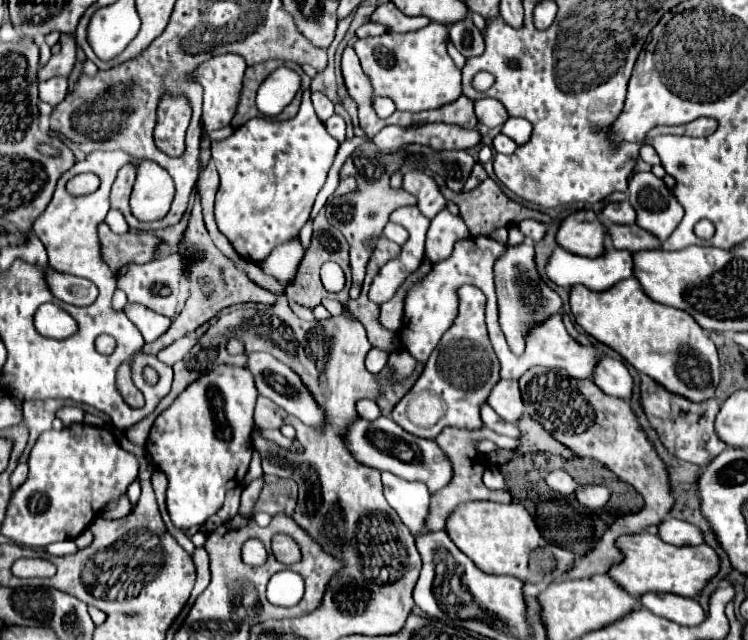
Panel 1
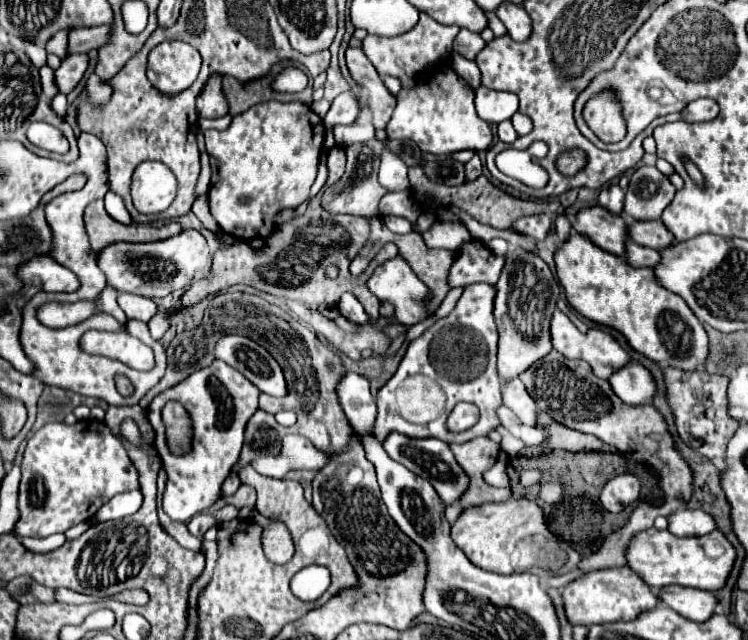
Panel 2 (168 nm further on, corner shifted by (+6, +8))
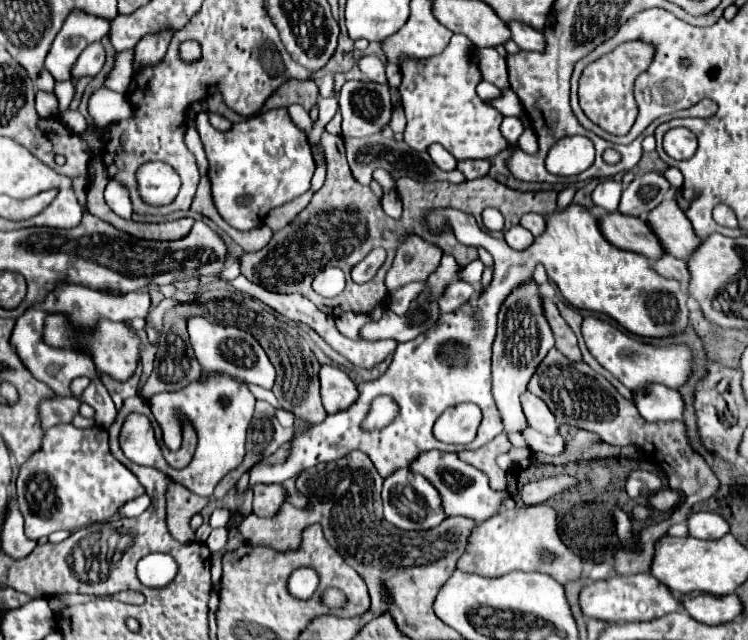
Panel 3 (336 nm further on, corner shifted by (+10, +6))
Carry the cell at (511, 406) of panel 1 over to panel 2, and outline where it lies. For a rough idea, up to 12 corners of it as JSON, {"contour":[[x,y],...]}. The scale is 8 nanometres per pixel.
{"contour":[[513,378],[503,388],[503,404],[523,424],[537,424],[537,404],[523,382]]}

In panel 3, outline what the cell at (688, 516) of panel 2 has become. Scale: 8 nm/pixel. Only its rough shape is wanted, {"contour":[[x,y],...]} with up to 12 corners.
{"contour":[[693,512],[687,518],[689,536],[715,540],[729,524],[713,512]]}

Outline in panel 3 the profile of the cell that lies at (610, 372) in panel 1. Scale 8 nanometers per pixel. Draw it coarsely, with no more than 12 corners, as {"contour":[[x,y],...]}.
{"contour":[[651,384],[633,394],[647,422],[683,420],[677,390]]}

